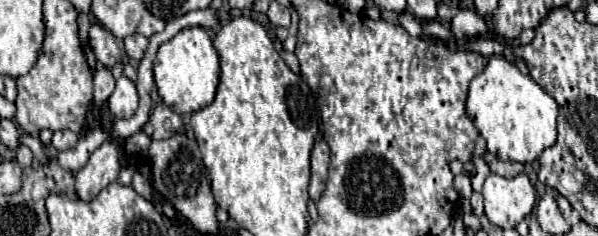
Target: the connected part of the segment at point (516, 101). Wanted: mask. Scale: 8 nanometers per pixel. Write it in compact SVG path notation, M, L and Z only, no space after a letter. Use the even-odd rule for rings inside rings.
M490 56L482 74L470 82L466 112L478 132L486 138L488 150L502 160L534 162L540 152L556 142L558 106L528 74L522 74L516 64L504 56Z

